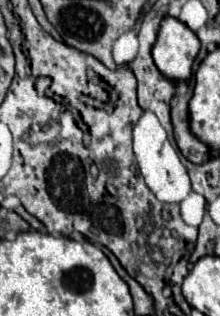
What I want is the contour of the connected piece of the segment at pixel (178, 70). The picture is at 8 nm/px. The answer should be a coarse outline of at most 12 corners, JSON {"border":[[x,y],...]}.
{"border":[[164,18],[152,58],[168,80],[190,80],[196,34]]}

